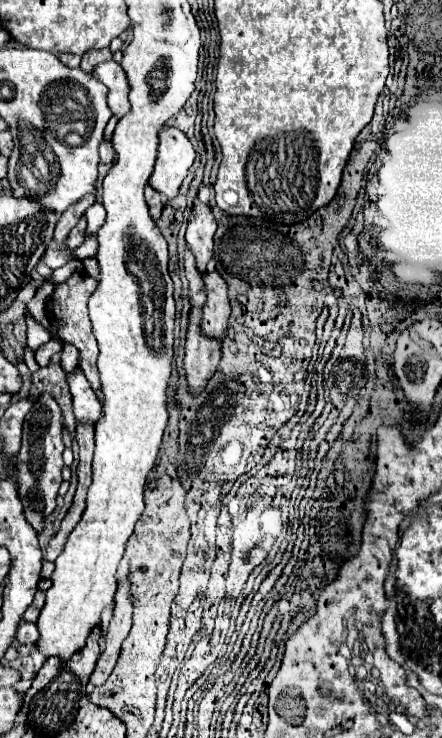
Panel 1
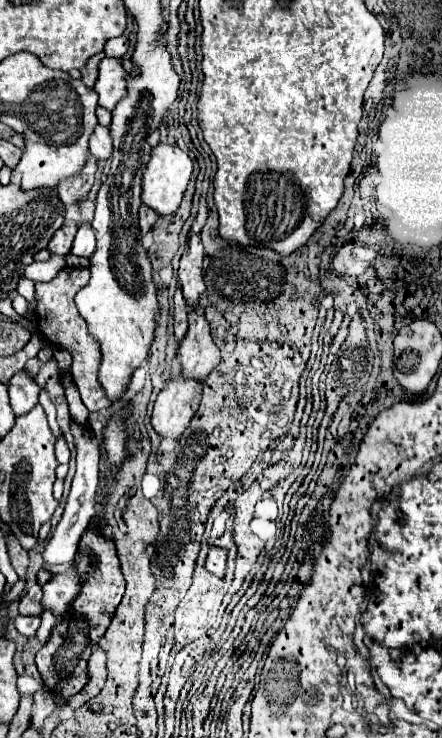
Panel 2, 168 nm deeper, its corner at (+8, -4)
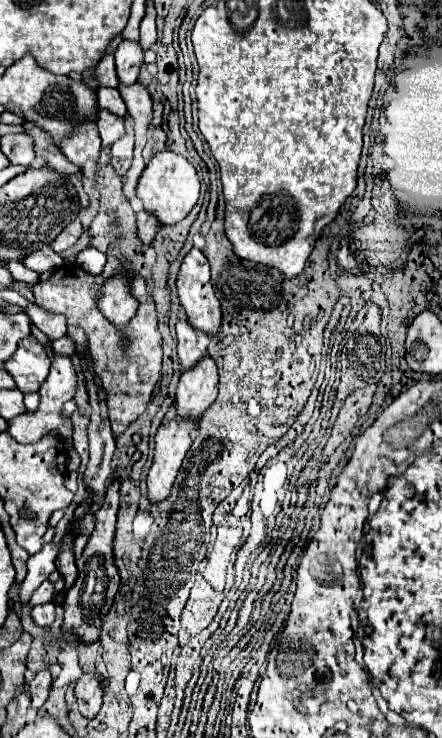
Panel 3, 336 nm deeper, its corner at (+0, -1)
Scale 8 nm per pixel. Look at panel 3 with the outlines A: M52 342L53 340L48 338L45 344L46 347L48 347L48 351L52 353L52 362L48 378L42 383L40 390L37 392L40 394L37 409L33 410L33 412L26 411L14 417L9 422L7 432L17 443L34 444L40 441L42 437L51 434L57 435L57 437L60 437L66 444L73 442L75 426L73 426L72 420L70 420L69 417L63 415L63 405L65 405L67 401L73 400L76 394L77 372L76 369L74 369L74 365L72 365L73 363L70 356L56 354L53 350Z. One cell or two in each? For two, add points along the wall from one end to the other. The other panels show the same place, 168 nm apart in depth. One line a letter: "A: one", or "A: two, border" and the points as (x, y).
A: one

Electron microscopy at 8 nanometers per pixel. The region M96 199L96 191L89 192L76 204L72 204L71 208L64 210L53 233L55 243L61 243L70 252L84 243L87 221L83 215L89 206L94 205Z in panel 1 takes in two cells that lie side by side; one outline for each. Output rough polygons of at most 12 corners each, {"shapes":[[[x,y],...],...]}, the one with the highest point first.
{"shapes":[[[96,191],[64,210],[53,233],[53,241],[64,245],[69,232],[78,224]],[[81,216],[69,232],[64,247],[72,252],[84,243],[87,221]]]}

